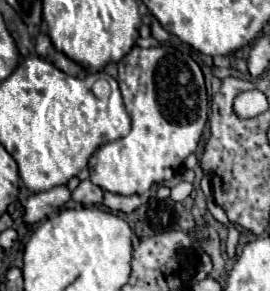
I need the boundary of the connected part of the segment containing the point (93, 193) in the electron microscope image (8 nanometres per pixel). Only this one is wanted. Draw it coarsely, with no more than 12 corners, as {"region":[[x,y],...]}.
{"region":[[90,180],[80,182],[72,200],[96,206],[104,200],[104,190]]}

